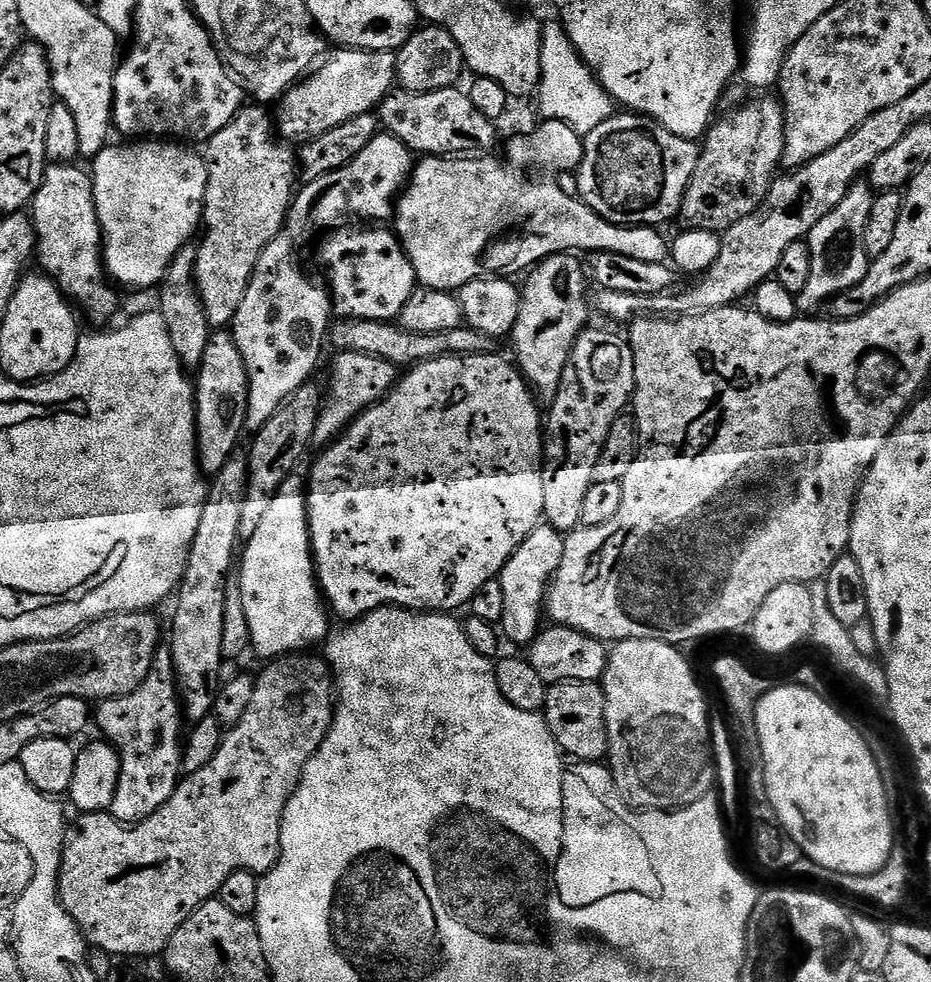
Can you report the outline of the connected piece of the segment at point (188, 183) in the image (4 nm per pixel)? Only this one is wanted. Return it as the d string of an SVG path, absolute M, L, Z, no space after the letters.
M148 138L143 142L120 142L105 146L98 155L91 161L90 175L92 178L92 193L96 199L96 213L102 233L102 255L107 275L111 277L117 285L125 284L128 288L152 288L163 281L172 259L178 254L178 250L189 243L192 234L201 227L204 219L204 199L206 198L206 182L208 181L208 165L204 162L204 157L199 151L191 152L191 147L180 142L161 142L156 138Z

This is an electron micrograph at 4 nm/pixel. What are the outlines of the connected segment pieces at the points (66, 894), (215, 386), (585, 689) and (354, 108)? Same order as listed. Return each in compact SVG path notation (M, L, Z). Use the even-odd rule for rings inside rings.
M293 654L273 659L260 672L260 677L255 677L250 694L250 706L246 706L246 714L234 725L231 725L224 733L224 741L214 754L214 758L202 770L189 772L176 785L176 793L168 799L166 806L162 806L150 818L146 818L140 824L125 826L119 824L108 812L85 812L77 815L76 821L69 823L64 838L64 861L60 867L60 901L64 909L74 918L74 922L80 927L84 939L93 948L106 950L113 958L120 956L156 956L159 957L165 946L174 938L174 930L190 918L208 900L213 899L219 893L222 882L230 874L238 870L246 870L263 874L271 870L280 859L280 827L286 806L294 794L294 790L300 785L300 779L304 773L306 762L322 746L326 734L332 728L334 715L334 677L327 659L320 660L316 654Z
M213 331L210 342L206 342L206 354L194 376L196 394L196 458L200 462L200 471L204 474L220 472L241 447L240 435L246 432L248 423L248 375L242 354L234 342L231 331Z
M562 682L551 685L542 715L565 757L576 762L600 762L607 757L610 738L606 730L604 690L599 683Z
M346 48L330 56L279 101L280 113L275 113L274 124L281 141L303 142L318 138L318 134L326 134L326 130L334 130L334 126L342 126L342 122L350 122L350 118L358 118L358 114L379 109L380 103L393 91L396 52Z

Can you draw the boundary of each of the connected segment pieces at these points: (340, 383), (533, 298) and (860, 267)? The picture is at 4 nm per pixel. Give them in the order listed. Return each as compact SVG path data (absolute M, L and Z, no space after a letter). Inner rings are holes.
M336 352L328 368L328 388L323 389L318 422L314 426L312 444L327 446L360 417L367 408L383 400L398 379L397 365L370 354L357 352Z
M572 254L547 256L527 273L528 281L522 284L518 322L510 337L510 343L516 347L514 363L537 401L544 406L554 402L572 347L589 323L590 292L588 296L588 284L584 281L586 268L575 259L577 257Z
M857 182L849 188L848 193L814 230L806 237L810 246L810 278L806 282L806 290L798 293L798 308L801 313L812 314L815 308L827 305L843 292L858 286L862 278L866 278L870 257L864 239L866 238L866 222L872 209L874 192L867 183Z

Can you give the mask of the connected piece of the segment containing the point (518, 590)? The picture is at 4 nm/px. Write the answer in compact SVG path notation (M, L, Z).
M546 522L541 523L504 564L498 577L503 595L503 613L499 627L507 643L509 640L512 644L527 646L536 639L537 632L541 631L540 616L542 620L546 612L546 597L552 578L562 562L564 538L565 533L554 530Z

